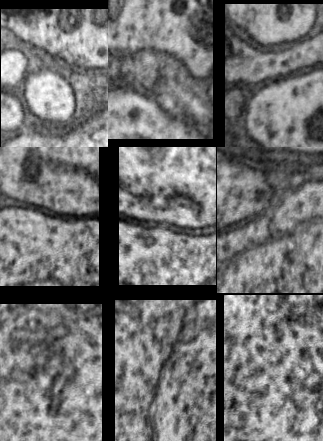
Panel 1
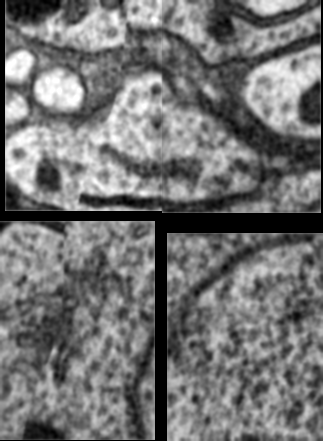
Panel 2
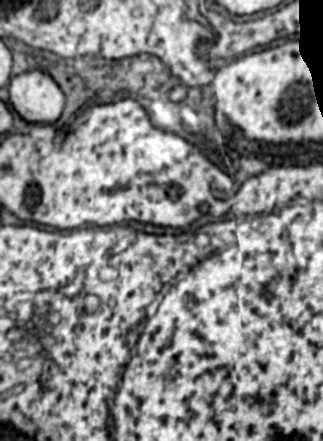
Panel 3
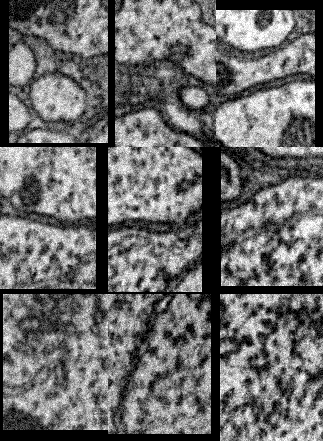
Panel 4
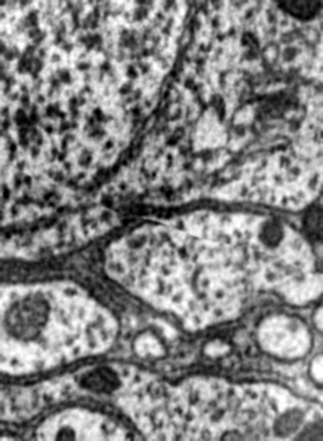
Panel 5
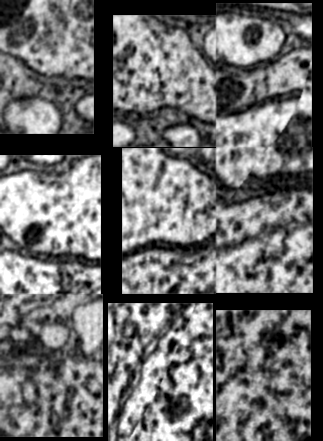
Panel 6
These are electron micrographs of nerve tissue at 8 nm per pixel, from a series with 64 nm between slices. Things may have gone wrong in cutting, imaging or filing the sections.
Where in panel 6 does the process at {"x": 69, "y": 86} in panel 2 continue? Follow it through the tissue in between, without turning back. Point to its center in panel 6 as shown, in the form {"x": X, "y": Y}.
{"x": 38, "y": 121}

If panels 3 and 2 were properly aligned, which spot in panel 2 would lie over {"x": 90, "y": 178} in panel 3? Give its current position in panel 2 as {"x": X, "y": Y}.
{"x": 122, "y": 154}

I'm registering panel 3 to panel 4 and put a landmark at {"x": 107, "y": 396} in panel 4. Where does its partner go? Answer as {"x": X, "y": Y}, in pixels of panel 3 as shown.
{"x": 86, "y": 405}

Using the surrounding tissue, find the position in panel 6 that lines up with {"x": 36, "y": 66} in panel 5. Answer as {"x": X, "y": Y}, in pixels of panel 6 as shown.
{"x": 266, "y": 391}

